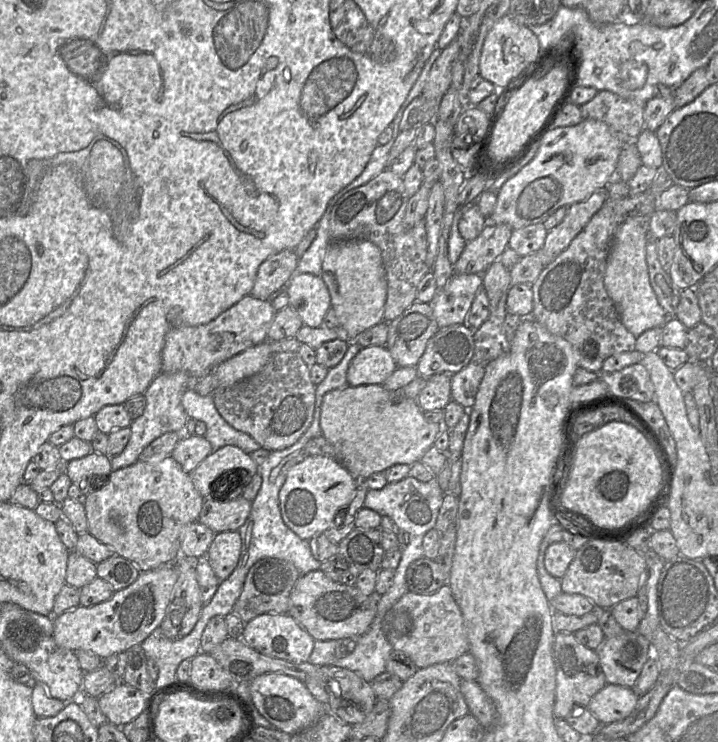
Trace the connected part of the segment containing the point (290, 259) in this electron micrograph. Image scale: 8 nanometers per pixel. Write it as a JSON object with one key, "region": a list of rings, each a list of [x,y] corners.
{"region":[[[286,249],[268,257],[258,268],[251,295],[262,300],[271,300],[271,295],[286,289],[297,272],[299,257],[292,249]]]}

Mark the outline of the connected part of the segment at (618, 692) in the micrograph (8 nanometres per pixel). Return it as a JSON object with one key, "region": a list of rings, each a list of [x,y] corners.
{"region":[[[607,683],[584,708],[602,725],[607,725],[627,718],[635,709],[638,699],[632,688]]]}

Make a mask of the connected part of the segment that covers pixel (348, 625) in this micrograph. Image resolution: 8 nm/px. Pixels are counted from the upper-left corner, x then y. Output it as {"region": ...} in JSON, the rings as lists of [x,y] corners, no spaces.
{"region":[[[314,570],[305,575],[302,575],[296,582],[295,586],[293,587],[290,595],[290,608],[288,614],[292,616],[313,638],[315,641],[326,641],[326,640],[337,640],[337,639],[347,639],[350,638],[352,640],[357,641],[357,638],[364,633],[366,633],[374,620],[377,614],[377,603],[378,603],[378,594],[373,593],[371,595],[365,595],[360,590],[357,589],[355,585],[348,586],[345,584],[341,584],[331,580],[323,571]]]}

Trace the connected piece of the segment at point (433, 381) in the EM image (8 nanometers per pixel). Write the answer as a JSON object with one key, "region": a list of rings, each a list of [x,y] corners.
{"region":[[[440,373],[427,378],[426,385],[416,400],[423,411],[444,409],[452,400],[452,375],[451,373]]]}

